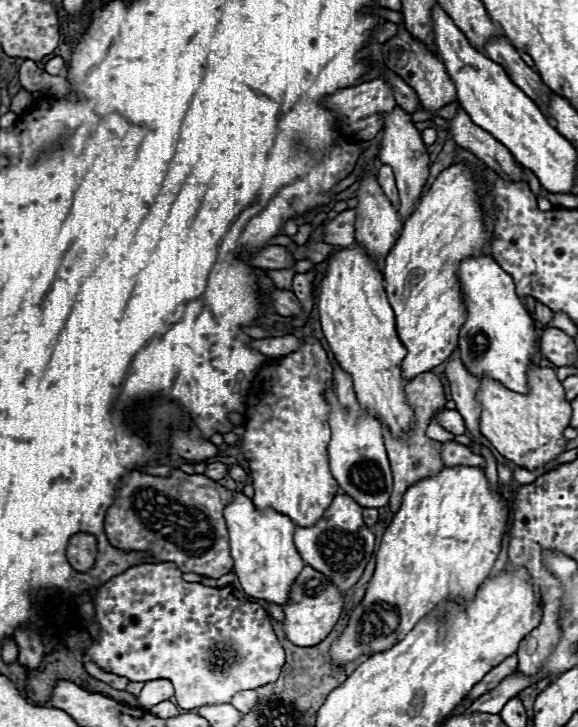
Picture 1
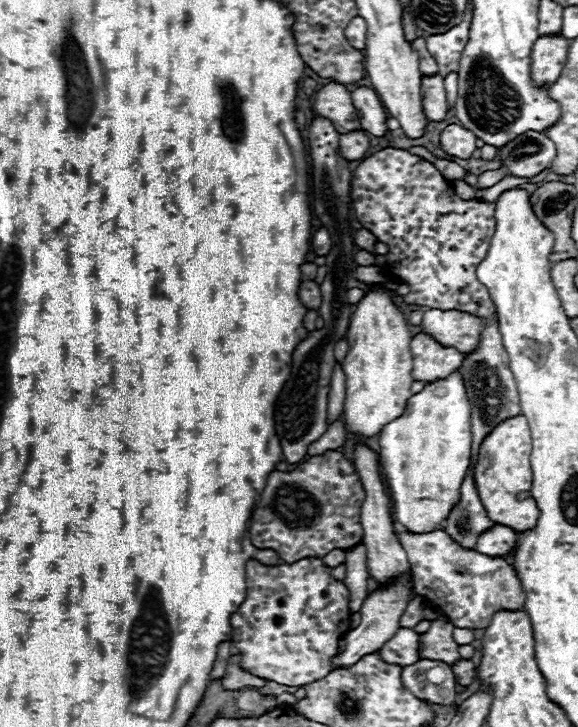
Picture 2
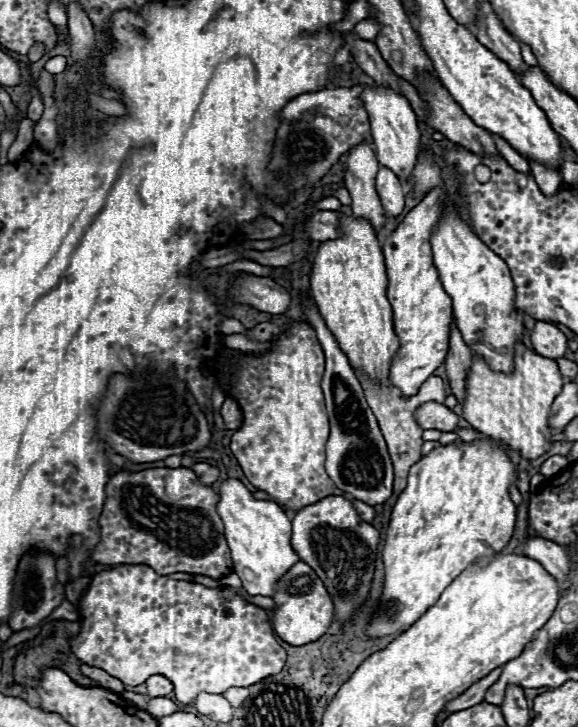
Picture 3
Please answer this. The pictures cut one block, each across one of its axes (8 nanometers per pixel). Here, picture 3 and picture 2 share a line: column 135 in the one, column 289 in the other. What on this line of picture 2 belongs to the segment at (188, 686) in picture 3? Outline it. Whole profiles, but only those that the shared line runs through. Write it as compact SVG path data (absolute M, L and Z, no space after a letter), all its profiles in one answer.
M302 558L282 566L264 566L256 560L246 562L246 600L230 616L232 642L242 654L240 664L244 670L286 686L312 684L330 674L330 660L338 650L338 642L350 630L348 588L330 574L332 568L322 558Z

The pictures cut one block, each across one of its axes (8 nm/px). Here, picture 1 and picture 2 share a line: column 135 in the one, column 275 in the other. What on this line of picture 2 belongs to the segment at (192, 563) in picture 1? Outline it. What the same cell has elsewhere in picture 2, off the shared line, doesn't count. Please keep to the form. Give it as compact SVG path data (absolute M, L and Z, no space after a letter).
M336 450L312 456L292 472L272 472L258 506L252 512L248 536L256 548L272 548L292 564L306 556L324 558L334 548L352 548L362 542L360 506L364 488L354 464Z

